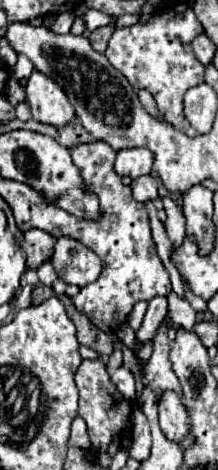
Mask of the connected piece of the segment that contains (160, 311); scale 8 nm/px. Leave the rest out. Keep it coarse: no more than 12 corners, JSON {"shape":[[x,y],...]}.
{"shape":[[167,297],[149,301],[143,325],[137,331],[139,343],[155,337],[167,315]]}

